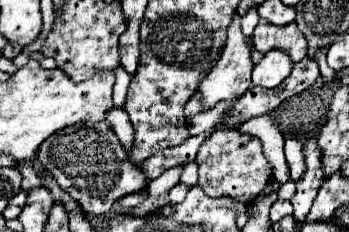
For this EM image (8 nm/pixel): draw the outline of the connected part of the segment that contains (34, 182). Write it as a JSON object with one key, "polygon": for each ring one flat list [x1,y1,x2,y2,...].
{"polygon":[[18,163,16,169,18,169,20,175,22,175,22,189,24,189,24,191,30,191,30,189,42,185,42,181,40,181,40,177,36,175,36,171,34,171,32,165,28,165,28,163]]}

